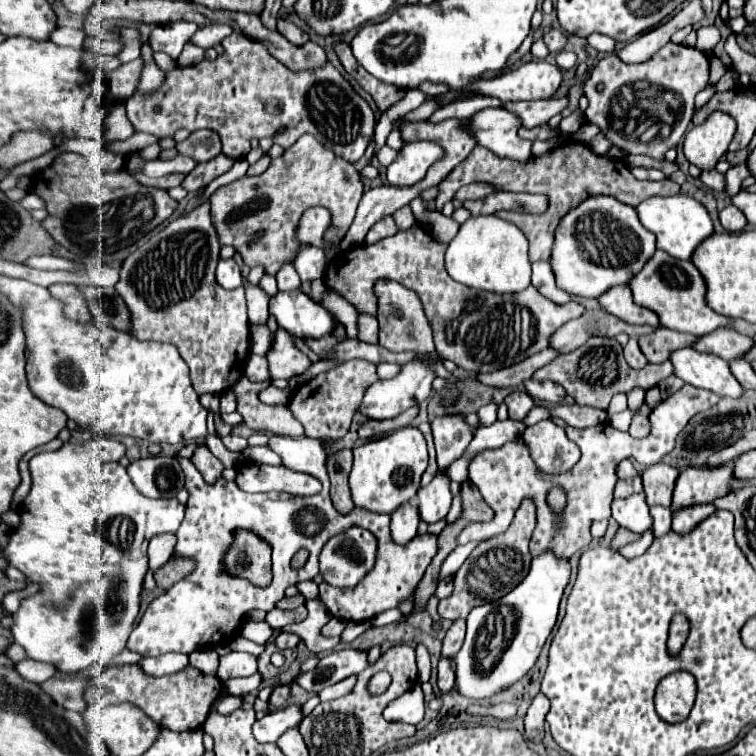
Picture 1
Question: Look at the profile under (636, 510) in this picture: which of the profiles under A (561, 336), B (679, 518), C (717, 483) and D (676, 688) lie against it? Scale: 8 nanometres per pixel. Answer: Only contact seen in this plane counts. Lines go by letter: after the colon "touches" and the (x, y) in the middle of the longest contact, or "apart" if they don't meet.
A: apart
B: apart
C: apart
D: apart

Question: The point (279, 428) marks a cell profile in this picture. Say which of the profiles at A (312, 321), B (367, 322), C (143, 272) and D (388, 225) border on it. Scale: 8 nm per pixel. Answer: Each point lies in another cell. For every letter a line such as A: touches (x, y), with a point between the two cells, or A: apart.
A: apart
B: apart
C: touches (235, 381)
D: apart

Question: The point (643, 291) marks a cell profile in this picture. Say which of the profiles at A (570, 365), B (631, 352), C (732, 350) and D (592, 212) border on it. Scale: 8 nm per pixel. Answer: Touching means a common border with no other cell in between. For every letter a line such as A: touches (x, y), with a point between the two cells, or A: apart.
A: apart
B: apart
C: touches (714, 330)
D: touches (642, 268)

